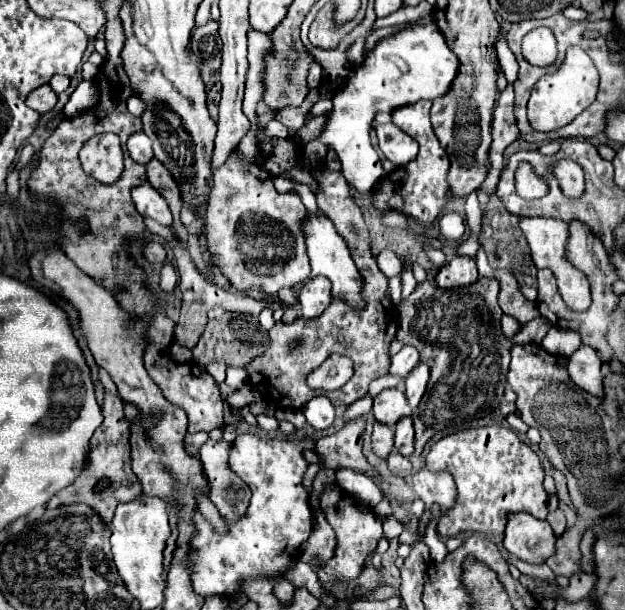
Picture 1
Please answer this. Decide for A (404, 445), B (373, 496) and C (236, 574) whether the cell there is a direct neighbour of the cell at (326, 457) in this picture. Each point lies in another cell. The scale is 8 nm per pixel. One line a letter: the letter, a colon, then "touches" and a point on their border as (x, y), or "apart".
A: apart
B: touches (354, 469)
C: touches (302, 481)

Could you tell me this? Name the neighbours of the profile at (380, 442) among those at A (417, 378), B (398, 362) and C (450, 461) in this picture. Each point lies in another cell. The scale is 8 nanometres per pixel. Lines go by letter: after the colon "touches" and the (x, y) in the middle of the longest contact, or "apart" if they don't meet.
A: apart
B: apart
C: apart

